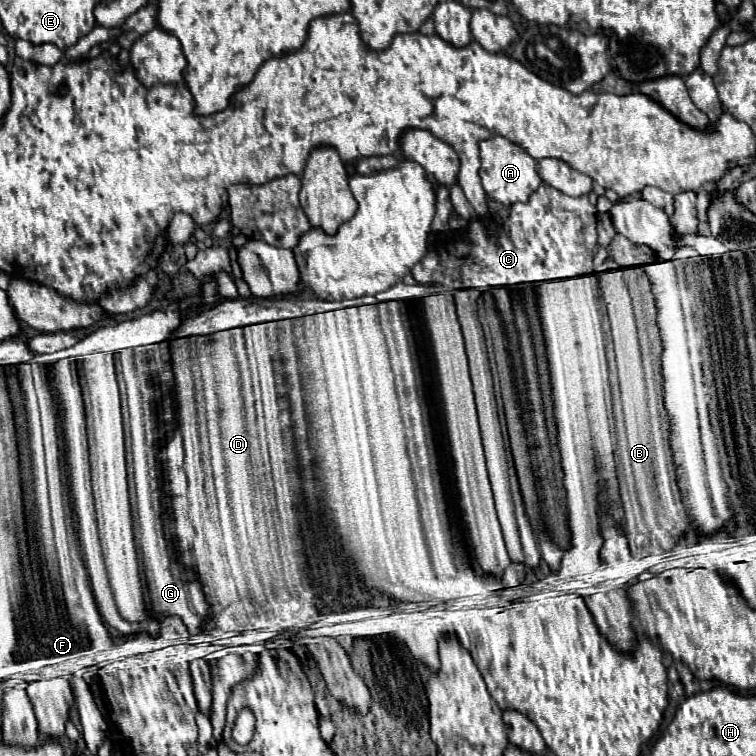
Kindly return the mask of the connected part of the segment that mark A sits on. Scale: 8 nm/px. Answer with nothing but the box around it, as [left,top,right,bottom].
[480,135,542,205]

